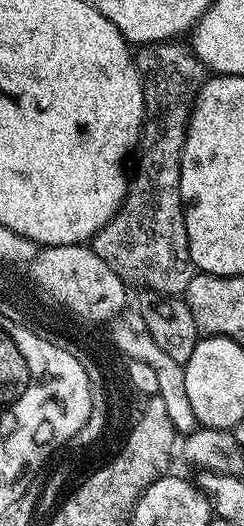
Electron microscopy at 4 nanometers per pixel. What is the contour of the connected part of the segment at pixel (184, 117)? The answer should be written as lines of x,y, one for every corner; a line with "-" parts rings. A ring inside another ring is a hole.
181,42
146,44
136,53
135,63
145,85
145,127
141,130
139,151
136,153
136,156
138,155
137,169
135,169
134,172
132,169
131,179
129,180
129,191
125,193
125,200
121,203
121,208
107,222
107,226
103,226
91,241
93,252
99,254
99,258
103,258
103,262
107,262
107,266
111,266
111,270
115,270
115,274
119,274
119,278
124,280
126,285
133,286
133,284
138,284
138,289
162,292
165,296
181,296
184,294
187,286
191,282
191,278
195,275
195,269
191,262
189,239
187,238
187,226
185,225
185,205
181,202
181,155
183,154
183,146
185,145
185,131
189,125
189,116
193,113
193,103
197,101
199,90
203,87
207,79
207,69
205,65
193,55
192,47
185,45
184,48
183,45
177,43

